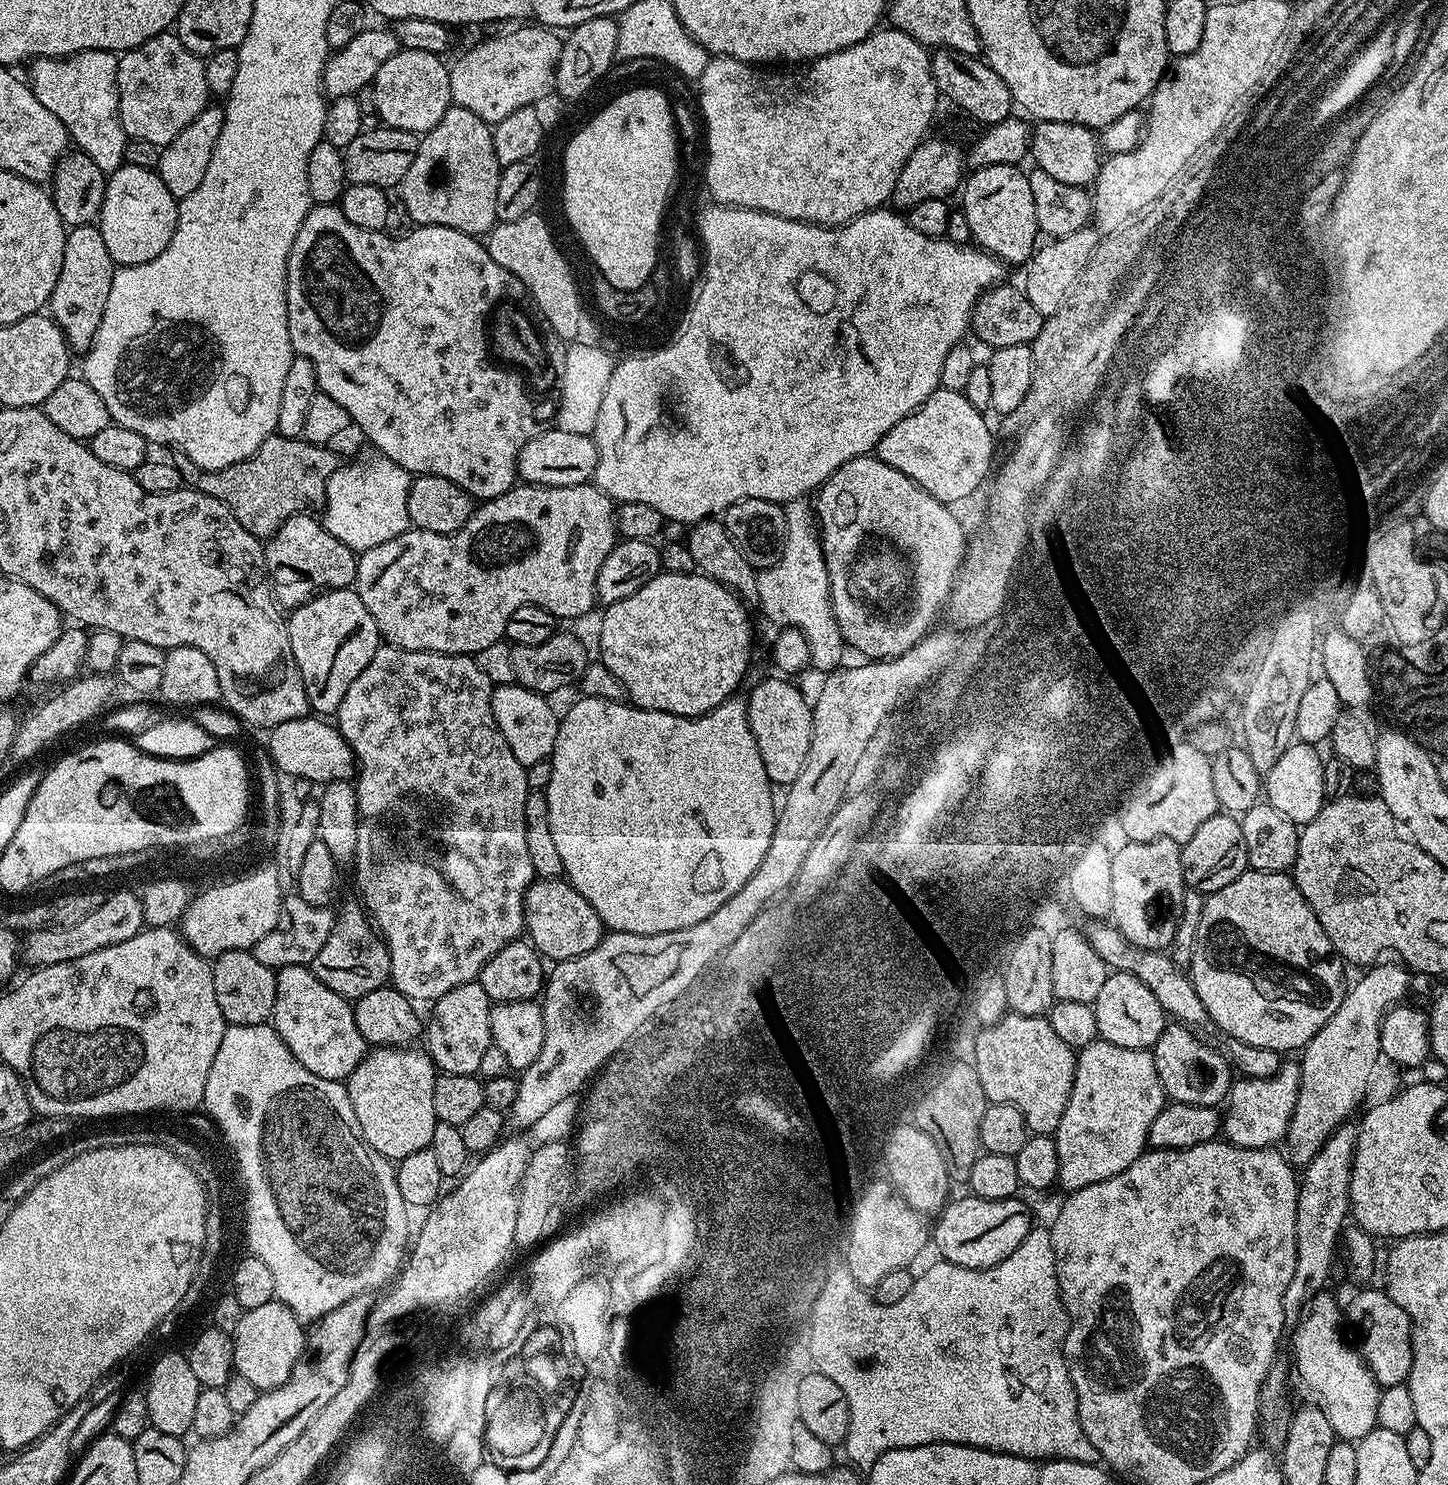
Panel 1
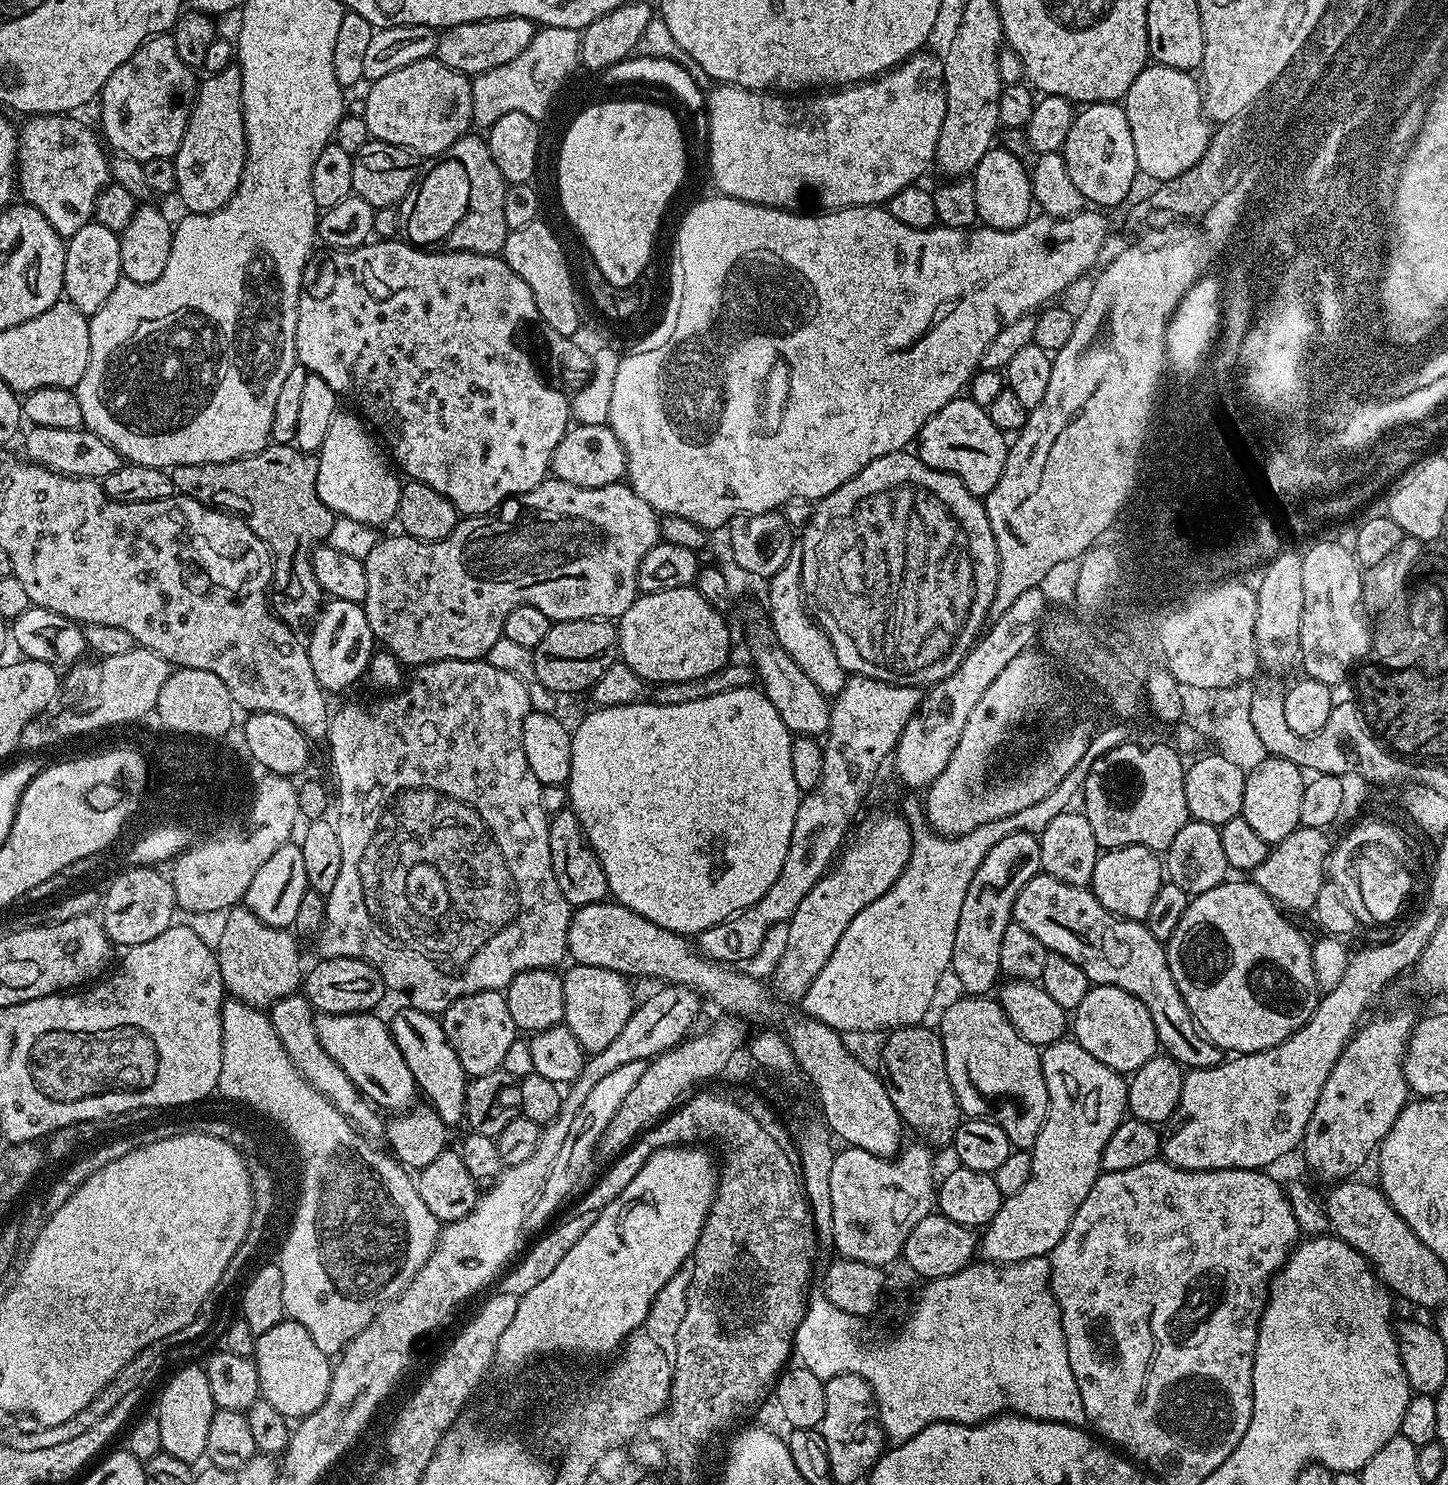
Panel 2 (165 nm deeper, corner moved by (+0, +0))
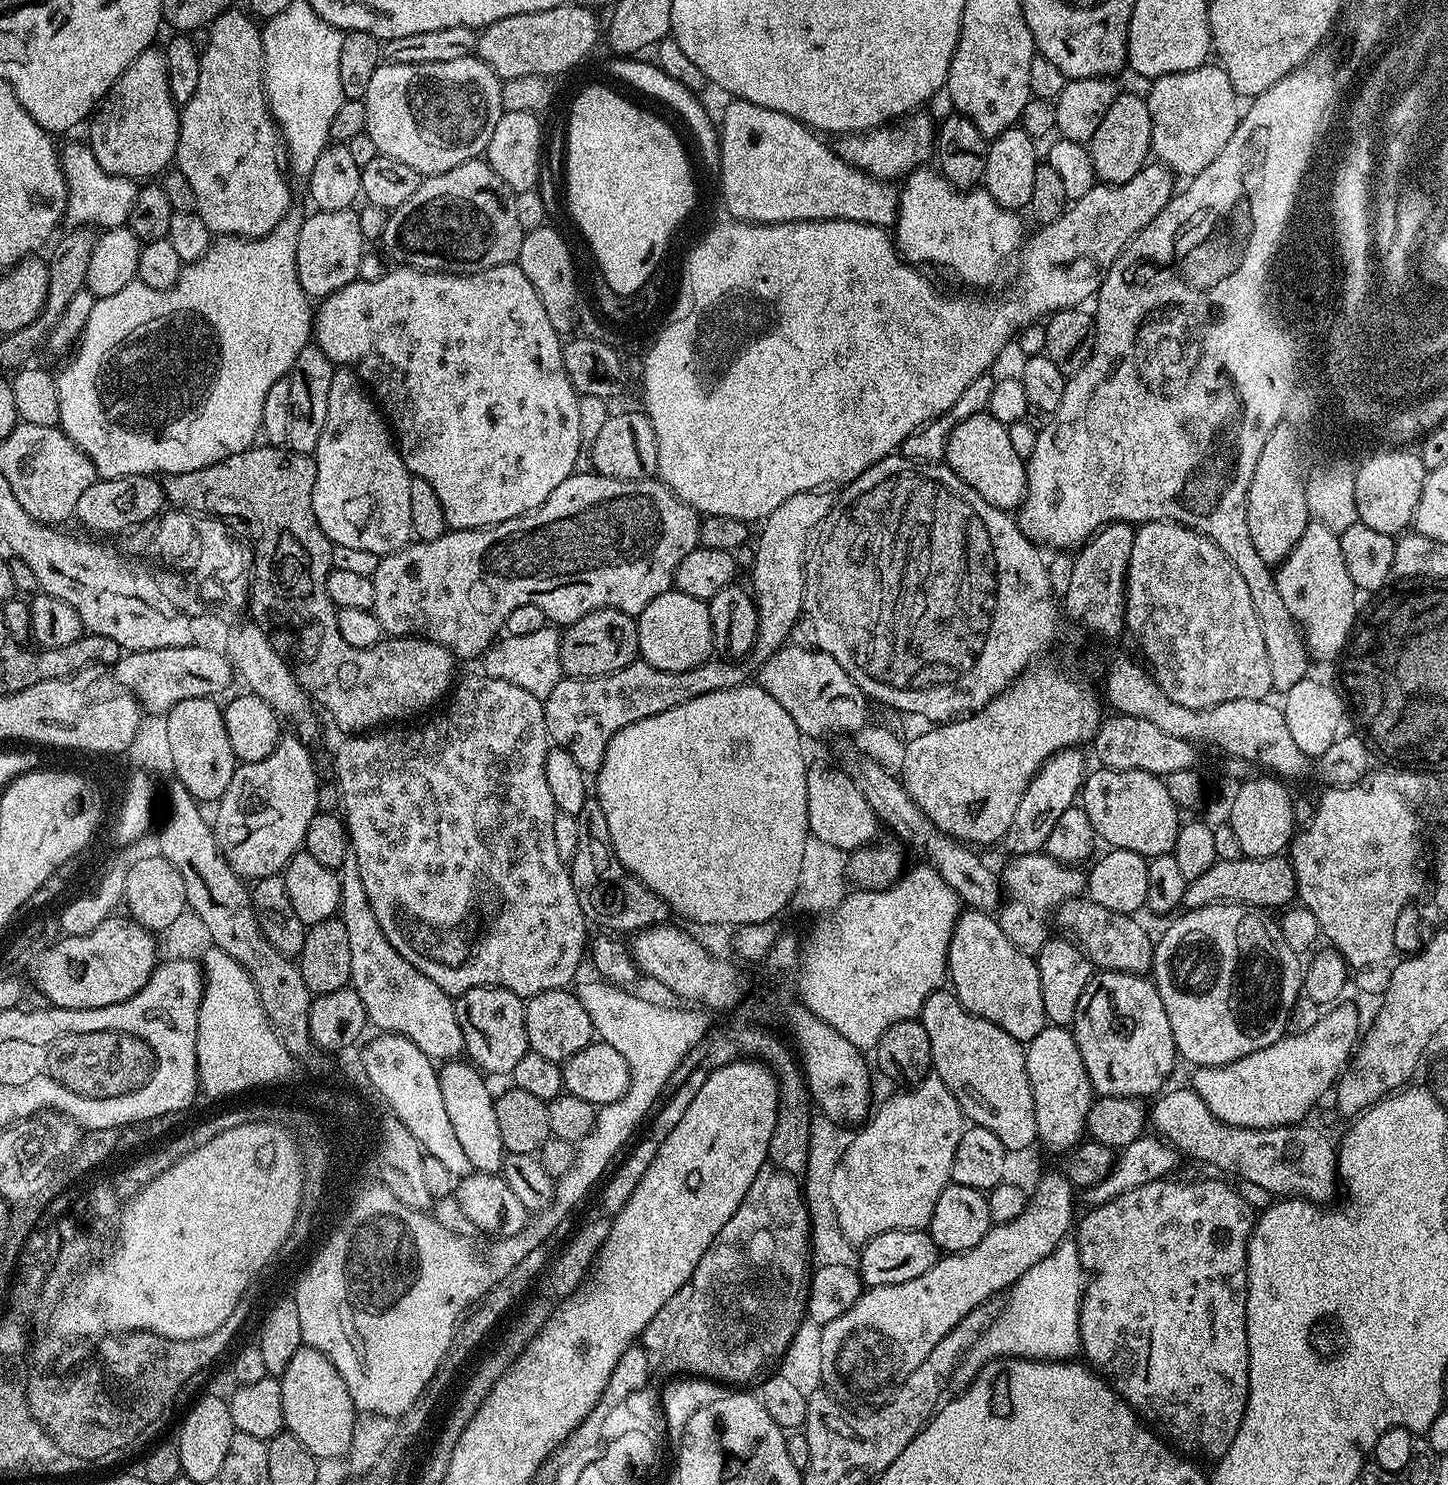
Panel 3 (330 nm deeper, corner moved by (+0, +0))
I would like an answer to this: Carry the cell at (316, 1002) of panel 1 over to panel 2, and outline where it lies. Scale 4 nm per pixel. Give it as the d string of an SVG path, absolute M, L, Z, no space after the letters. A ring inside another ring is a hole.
M375 1011L317 1015L318 1042L322 1042L322 1050L334 1058L334 1062L346 1072L346 1078L350 1078L350 1082L354 1082L377 1109L404 1110L418 1096L414 1074L410 1074L410 1066L406 1066L406 1058L402 1058L402 1050L398 1050L394 1042L391 1027L385 1021L383 1024L376 1015Z

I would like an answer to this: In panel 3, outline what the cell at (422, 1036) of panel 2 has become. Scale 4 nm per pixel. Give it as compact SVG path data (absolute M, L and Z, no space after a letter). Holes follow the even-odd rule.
M461 1059L449 1060L439 1065L440 1085L442 1086L442 1103L446 1106L446 1114L454 1125L454 1135L462 1145L466 1158L470 1158L470 1166L478 1172L499 1173L504 1167L504 1143L498 1131L498 1116L494 1092L488 1089L489 1081L485 1079L479 1068Z

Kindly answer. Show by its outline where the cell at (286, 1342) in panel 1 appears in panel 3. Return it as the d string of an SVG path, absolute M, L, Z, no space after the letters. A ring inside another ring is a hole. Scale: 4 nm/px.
M301 1346L294 1358L290 1358L279 1382L285 1429L295 1434L298 1442L320 1460L346 1457L358 1413L346 1390L346 1382L342 1382L342 1374L338 1374L330 1358L318 1350Z

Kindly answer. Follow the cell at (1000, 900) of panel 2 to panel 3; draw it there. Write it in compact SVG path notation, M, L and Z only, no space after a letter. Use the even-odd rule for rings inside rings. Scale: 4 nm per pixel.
M1079 747L1063 748L1061 752L1055 752L1036 771L1030 786L1026 786L1022 802L1018 802L1018 811L1010 821L1010 830L1002 841L1003 847L1008 847L1012 856L1044 852L1046 838L1050 838L1050 830L1054 830L1058 818L1062 818L1063 812L1070 810L1077 803L1086 775L1084 756L1080 752L1083 751Z

